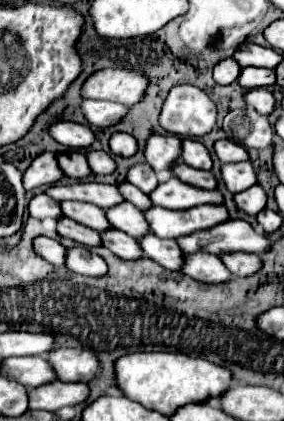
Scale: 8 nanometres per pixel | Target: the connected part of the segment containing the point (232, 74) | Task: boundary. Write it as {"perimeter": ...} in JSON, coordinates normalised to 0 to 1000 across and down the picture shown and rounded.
{"perimeter":[[[796,138],[754,157],[754,190],[782,204],[817,200],[838,190],[838,166],[852,166],[838,147],[824,147],[824,138]]]}

